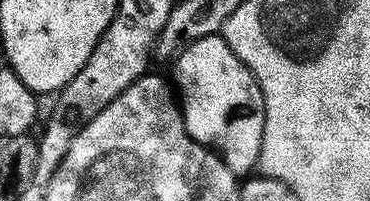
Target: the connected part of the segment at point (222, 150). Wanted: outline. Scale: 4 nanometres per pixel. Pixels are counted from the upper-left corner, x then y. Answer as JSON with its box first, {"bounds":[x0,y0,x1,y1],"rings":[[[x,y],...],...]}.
{"bounds":[174,34,264,177],"rings":[[[223,34],[194,39],[189,47],[184,48],[174,60],[176,79],[174,87],[178,92],[178,102],[184,112],[184,124],[204,147],[215,149],[220,160],[238,177],[248,177],[257,170],[262,153],[262,137],[264,136],[264,98],[258,81],[250,73],[250,69],[226,45]]]}

